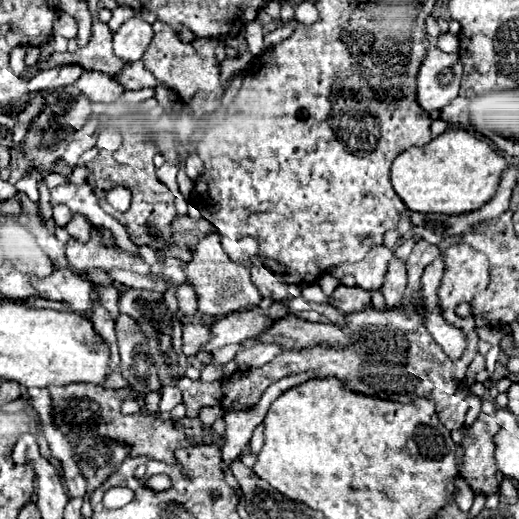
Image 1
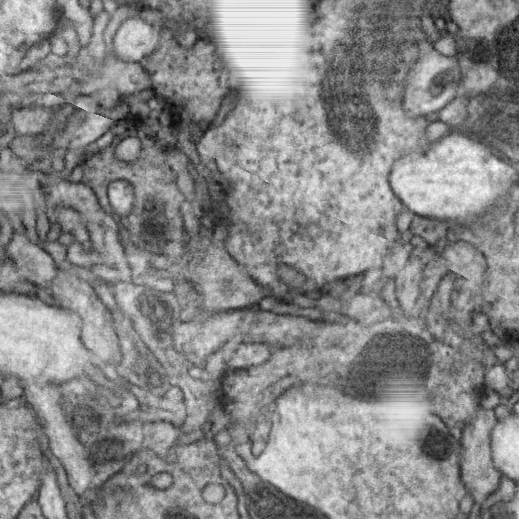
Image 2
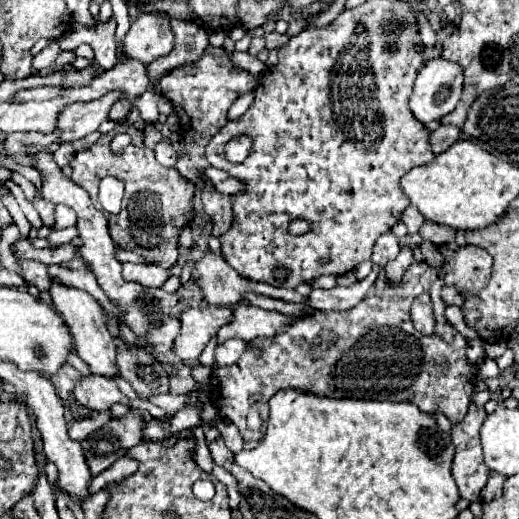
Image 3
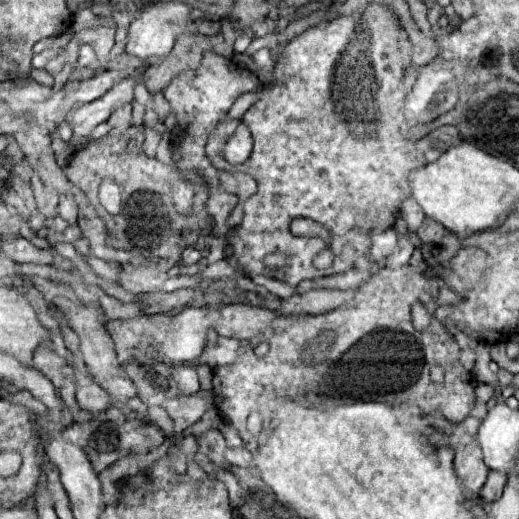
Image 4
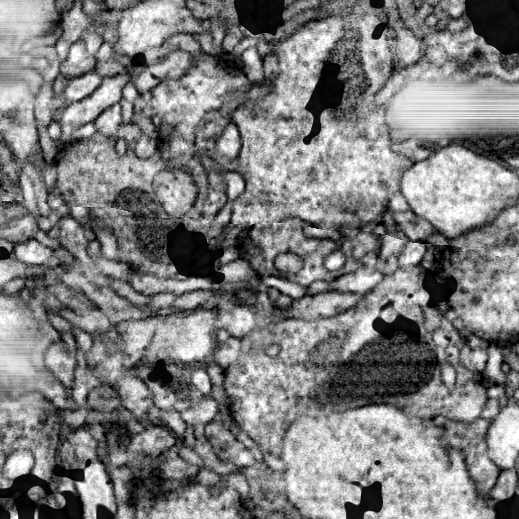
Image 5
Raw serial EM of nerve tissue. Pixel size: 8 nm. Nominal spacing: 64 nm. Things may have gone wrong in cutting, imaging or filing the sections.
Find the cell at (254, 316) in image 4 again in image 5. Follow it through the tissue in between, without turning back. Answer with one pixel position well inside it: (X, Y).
(241, 320)

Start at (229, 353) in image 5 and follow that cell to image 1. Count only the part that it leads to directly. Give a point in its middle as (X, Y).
(257, 356)

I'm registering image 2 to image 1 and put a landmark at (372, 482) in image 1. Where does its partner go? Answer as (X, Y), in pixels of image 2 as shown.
(373, 480)

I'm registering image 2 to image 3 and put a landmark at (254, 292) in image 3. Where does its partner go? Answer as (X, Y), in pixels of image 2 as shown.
(263, 296)

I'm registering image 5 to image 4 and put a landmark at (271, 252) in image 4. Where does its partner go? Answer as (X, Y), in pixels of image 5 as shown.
(283, 253)

